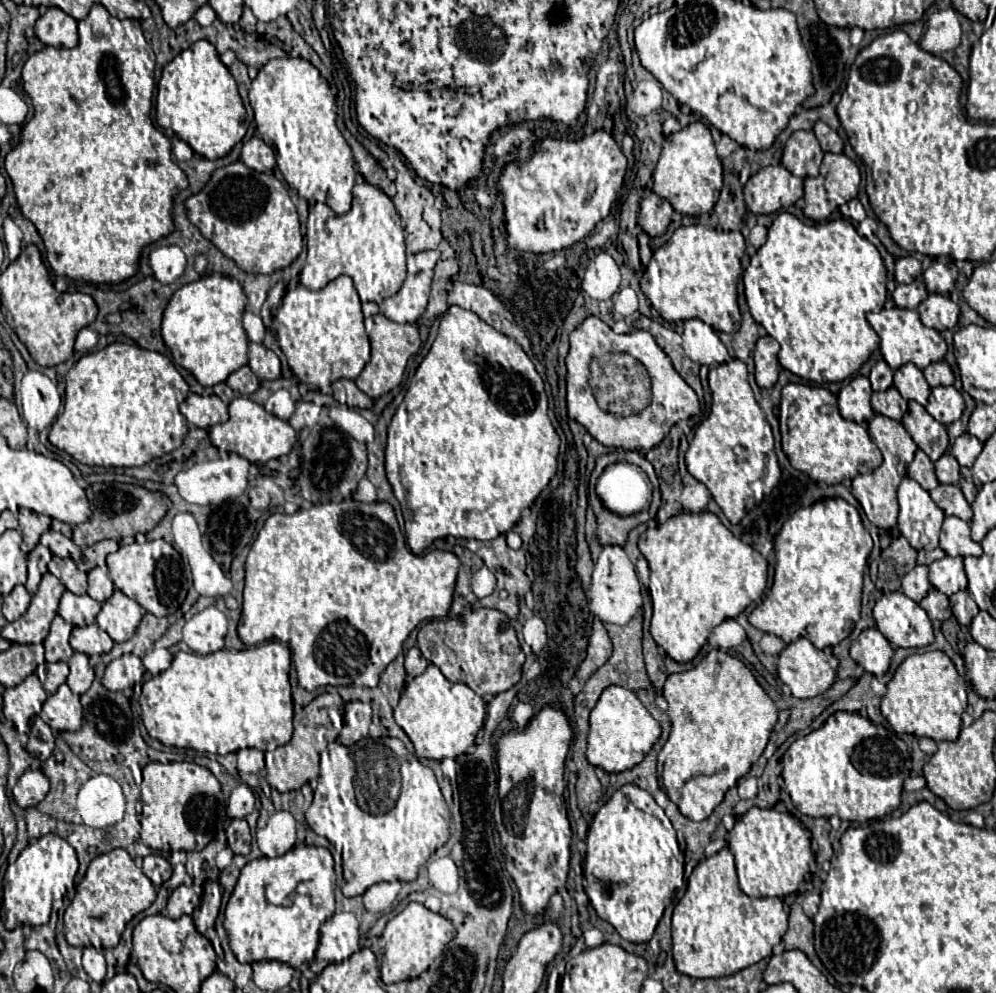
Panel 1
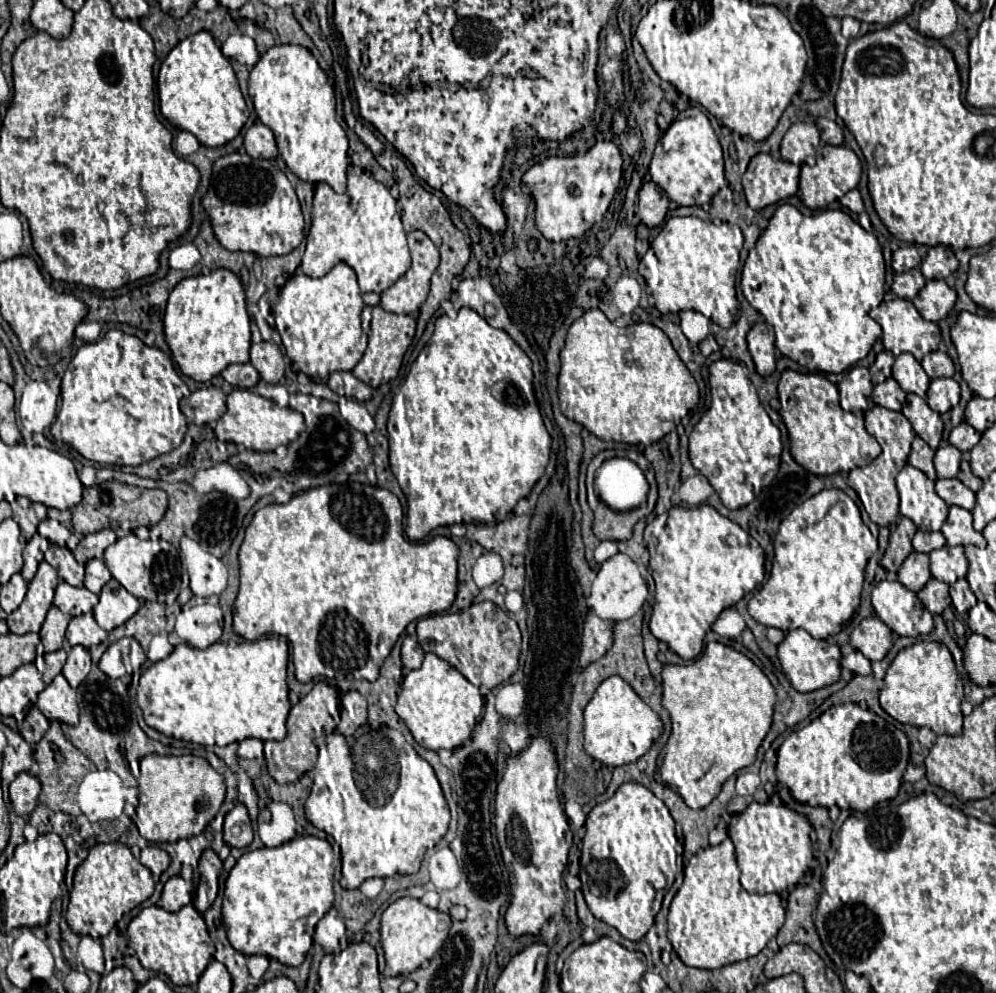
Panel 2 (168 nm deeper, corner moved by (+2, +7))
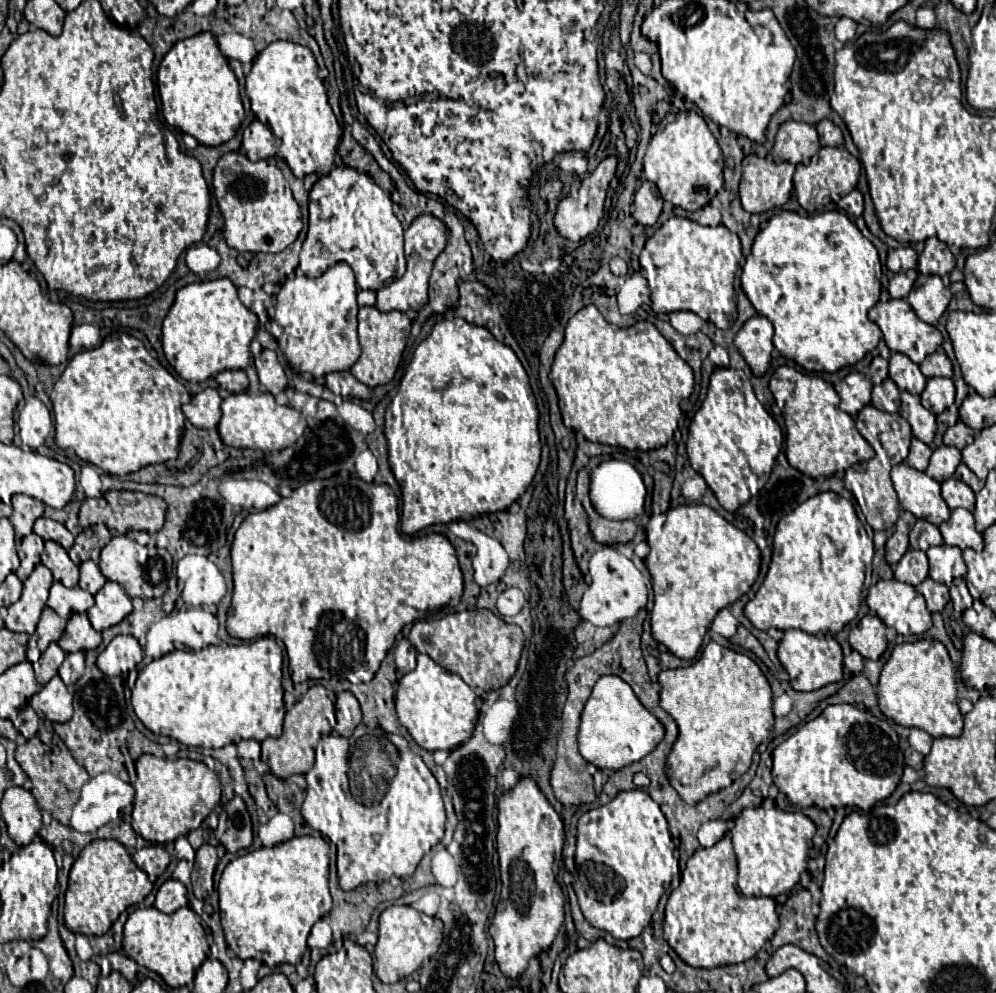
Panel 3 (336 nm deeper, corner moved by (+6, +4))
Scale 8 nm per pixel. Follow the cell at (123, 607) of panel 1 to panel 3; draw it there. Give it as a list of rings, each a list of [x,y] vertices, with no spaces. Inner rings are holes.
[[[107,582],[95,594],[95,606],[87,610],[87,616],[93,628],[103,632],[105,628],[119,624],[131,610],[131,598],[125,594],[125,590],[115,582]]]

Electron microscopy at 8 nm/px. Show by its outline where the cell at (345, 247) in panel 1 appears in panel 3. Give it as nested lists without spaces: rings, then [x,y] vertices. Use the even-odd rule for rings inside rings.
[[[337,166],[327,176],[319,178],[309,192],[309,230],[299,256],[299,268],[309,278],[321,276],[327,268],[337,262],[347,262],[361,290],[381,290],[405,274],[405,254],[403,254],[403,228],[393,214],[393,202],[387,190],[379,188],[373,178],[365,172],[357,172],[349,166]]]

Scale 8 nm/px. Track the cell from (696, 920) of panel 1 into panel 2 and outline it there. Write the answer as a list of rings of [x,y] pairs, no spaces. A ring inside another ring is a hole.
[[[731,839],[695,853],[685,867],[685,881],[671,901],[668,938],[689,967],[717,969],[757,955],[785,923],[785,909],[777,893],[751,895],[739,883],[739,867]]]

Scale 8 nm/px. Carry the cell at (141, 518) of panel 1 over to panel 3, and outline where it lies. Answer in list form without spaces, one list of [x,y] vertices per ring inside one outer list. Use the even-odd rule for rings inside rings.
[[[109,490],[101,496],[99,502],[95,498],[85,498],[81,502],[79,526],[89,528],[93,524],[103,522],[109,530],[117,530],[119,534],[125,534],[127,530],[145,530],[151,534],[151,532],[157,532],[163,528],[165,510],[167,510],[167,504],[159,496],[143,494],[143,492],[127,492],[127,490]]]

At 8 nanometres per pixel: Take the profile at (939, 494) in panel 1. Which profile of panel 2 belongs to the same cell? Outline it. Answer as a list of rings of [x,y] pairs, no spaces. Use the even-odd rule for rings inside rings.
[[[937,479],[935,487],[937,487],[937,495],[947,505],[959,505],[967,511],[975,507],[975,493],[969,487],[965,487],[959,479]]]

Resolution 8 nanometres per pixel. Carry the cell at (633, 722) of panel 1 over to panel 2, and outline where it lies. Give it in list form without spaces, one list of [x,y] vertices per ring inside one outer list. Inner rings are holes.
[[[621,677],[605,679],[585,707],[585,751],[603,765],[627,765],[645,755],[653,741],[663,733],[659,715]]]

